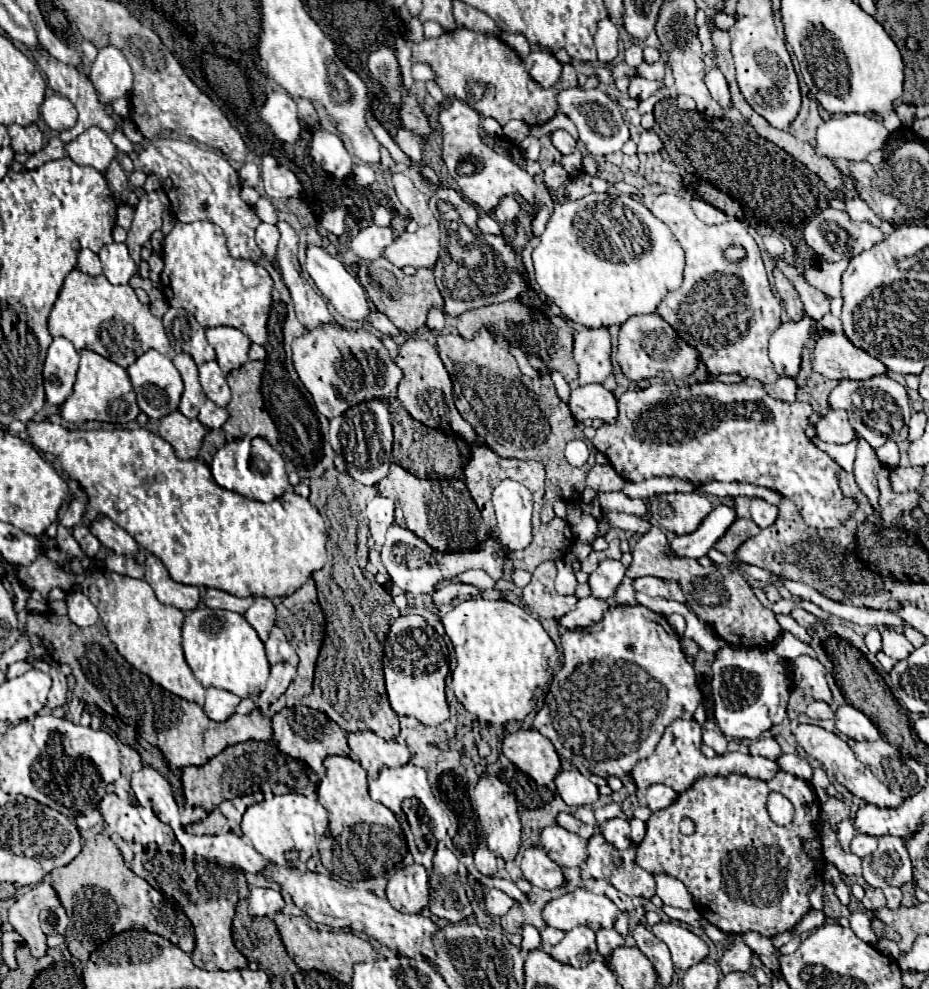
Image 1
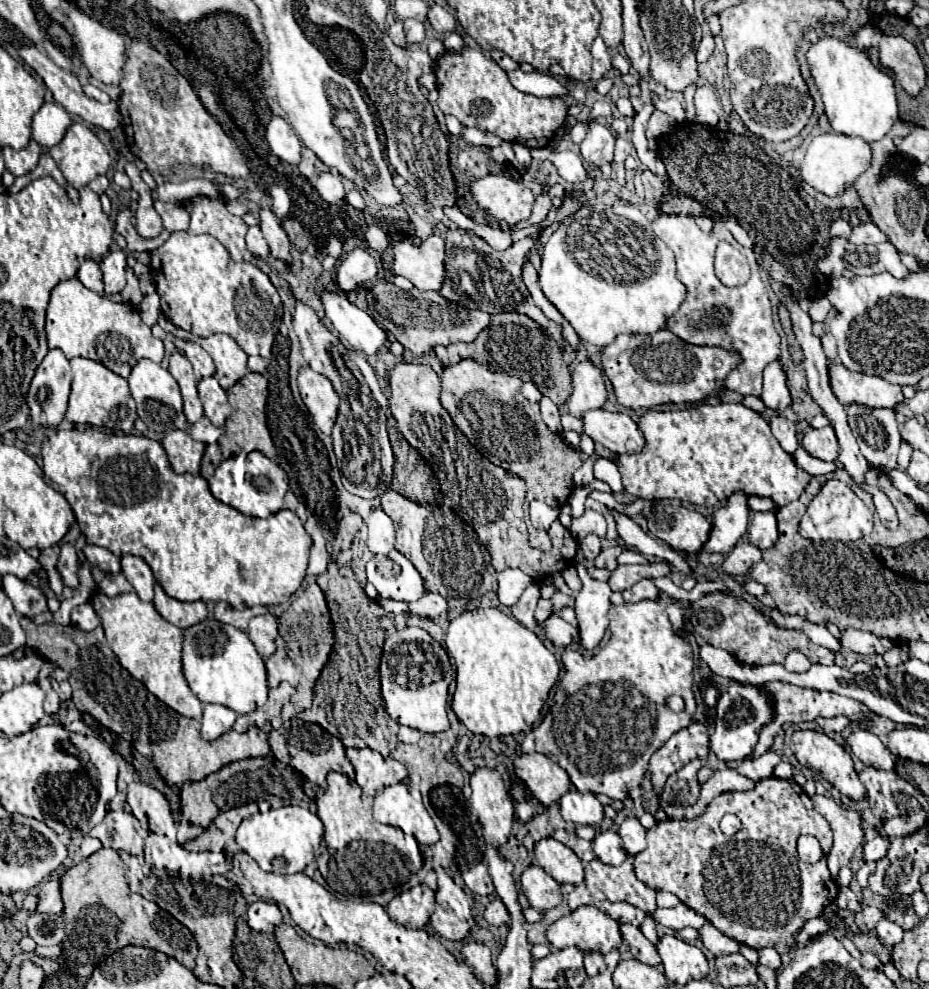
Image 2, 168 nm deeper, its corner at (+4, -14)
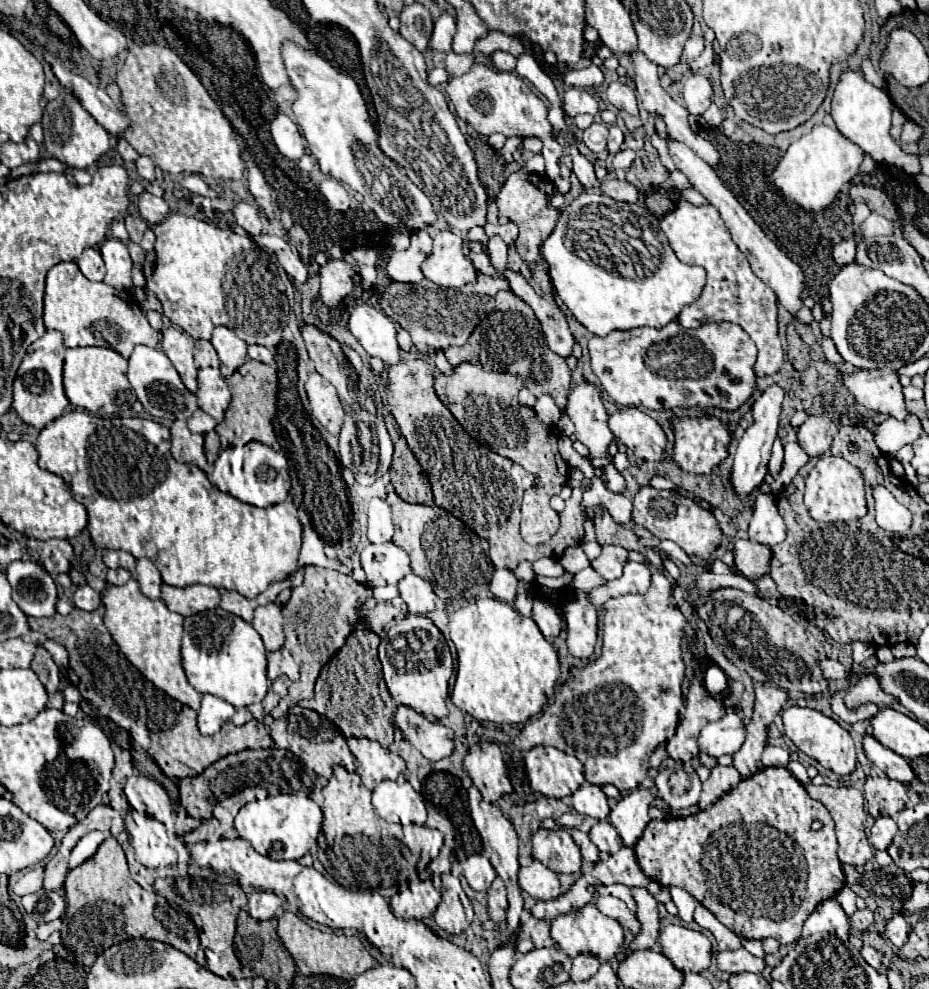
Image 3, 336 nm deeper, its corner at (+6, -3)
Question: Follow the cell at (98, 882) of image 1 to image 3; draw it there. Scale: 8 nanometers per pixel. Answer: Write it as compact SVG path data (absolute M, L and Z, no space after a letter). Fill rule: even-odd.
M113 837L105 839L91 859L69 871L65 879L65 897L67 913L63 915L63 945L75 955L79 963L87 967L91 967L93 961L111 945L133 937L157 939L161 943L173 945L189 957L195 957L199 949L197 927L193 927L193 921L185 919L185 915L181 917L175 911L173 923L159 923L160 917L167 916L165 907L171 906L164 897L155 897L153 891L149 893L137 881L133 881L127 869L125 853ZM187 921L189 925L185 925Z

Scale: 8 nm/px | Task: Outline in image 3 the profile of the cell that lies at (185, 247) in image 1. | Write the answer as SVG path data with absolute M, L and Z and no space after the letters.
M171 213L163 223L155 225L153 231L157 235L157 261L151 279L147 279L147 289L157 295L163 305L163 315L169 317L173 325L179 325L193 339L211 339L213 327L225 325L247 345L263 345L273 349L281 341L283 327L289 319L285 285L275 263L269 261L267 253L251 237L241 237L231 229L221 229L213 223L183 213Z

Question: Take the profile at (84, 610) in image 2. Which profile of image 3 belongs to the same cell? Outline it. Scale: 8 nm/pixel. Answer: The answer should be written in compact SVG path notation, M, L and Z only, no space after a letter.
M83 585L83 587L77 587L73 601L75 601L75 607L83 611L95 611L101 605L101 595L93 591L89 585Z

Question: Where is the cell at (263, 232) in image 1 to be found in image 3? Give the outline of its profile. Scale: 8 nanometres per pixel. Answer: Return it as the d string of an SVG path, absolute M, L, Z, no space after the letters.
M235 201L235 207L231 213L233 213L235 223L243 227L251 237L257 237L261 233L261 219L255 205L249 205L245 201Z

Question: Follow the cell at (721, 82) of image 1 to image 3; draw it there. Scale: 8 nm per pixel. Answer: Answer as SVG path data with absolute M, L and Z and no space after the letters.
M701 73L691 75L683 85L683 99L685 99L685 107L691 115L705 113L709 109L709 105L713 103L713 89L711 89L711 83L707 81L707 77L703 77Z

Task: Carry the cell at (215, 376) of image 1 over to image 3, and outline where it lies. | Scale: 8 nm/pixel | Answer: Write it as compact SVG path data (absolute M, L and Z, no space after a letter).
M213 367L199 369L199 389L197 389L199 407L207 411L217 423L221 423L229 401L231 401L229 385L221 377L219 369Z

